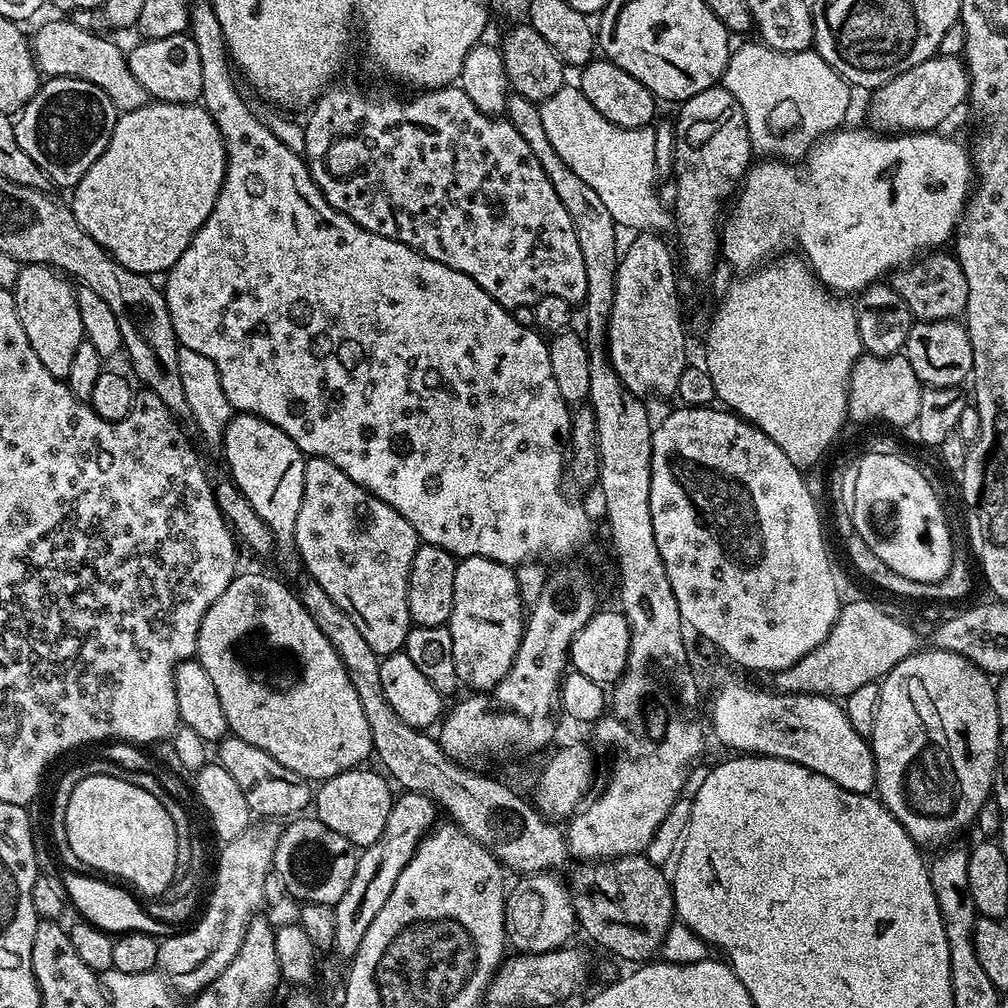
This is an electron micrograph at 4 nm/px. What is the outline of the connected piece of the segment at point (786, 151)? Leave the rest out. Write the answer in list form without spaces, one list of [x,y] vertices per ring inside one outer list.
[[[762,42],[733,47],[732,57],[724,71],[722,87],[742,106],[753,149],[768,158],[803,158],[814,145],[835,133],[848,116],[852,104],[853,85],[837,74],[815,50],[807,52],[779,52]]]

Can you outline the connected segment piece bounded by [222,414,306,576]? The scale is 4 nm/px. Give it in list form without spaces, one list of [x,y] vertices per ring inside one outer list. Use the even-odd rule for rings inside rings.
[[[236,414],[226,426],[222,445],[224,460],[228,463],[231,483],[254,506],[258,518],[266,522],[272,532],[275,547],[280,548],[280,564],[290,575],[301,575],[300,554],[296,551],[298,506],[302,506],[304,493],[304,461],[300,447],[278,426],[260,416]]]

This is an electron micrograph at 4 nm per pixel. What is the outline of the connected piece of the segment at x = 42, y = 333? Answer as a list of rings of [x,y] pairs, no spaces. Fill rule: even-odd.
[[[26,264],[21,267],[16,283],[10,291],[16,303],[18,322],[22,322],[22,330],[26,330],[30,346],[34,346],[34,354],[38,354],[42,366],[46,366],[50,374],[67,378],[74,354],[86,338],[82,314],[78,314],[76,288],[57,269],[49,265]]]

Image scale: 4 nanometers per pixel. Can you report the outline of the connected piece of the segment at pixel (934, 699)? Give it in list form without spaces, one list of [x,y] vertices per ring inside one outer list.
[[[917,650],[898,662],[880,684],[880,701],[870,737],[876,763],[874,792],[918,846],[948,846],[963,828],[973,827],[978,810],[991,797],[1000,745],[998,706],[989,673],[958,654],[924,651]]]

